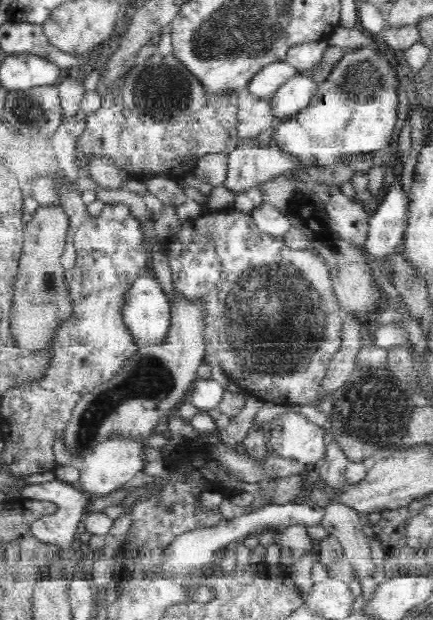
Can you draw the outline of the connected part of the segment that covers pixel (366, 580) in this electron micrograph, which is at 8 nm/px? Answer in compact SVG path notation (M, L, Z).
M336 503L325 511L320 526L327 535L340 540L344 557L351 563L356 579L361 581L361 595L367 602L372 599L379 585L372 577L375 565L370 558L370 546L362 530L360 517L362 515L355 513L350 506Z

